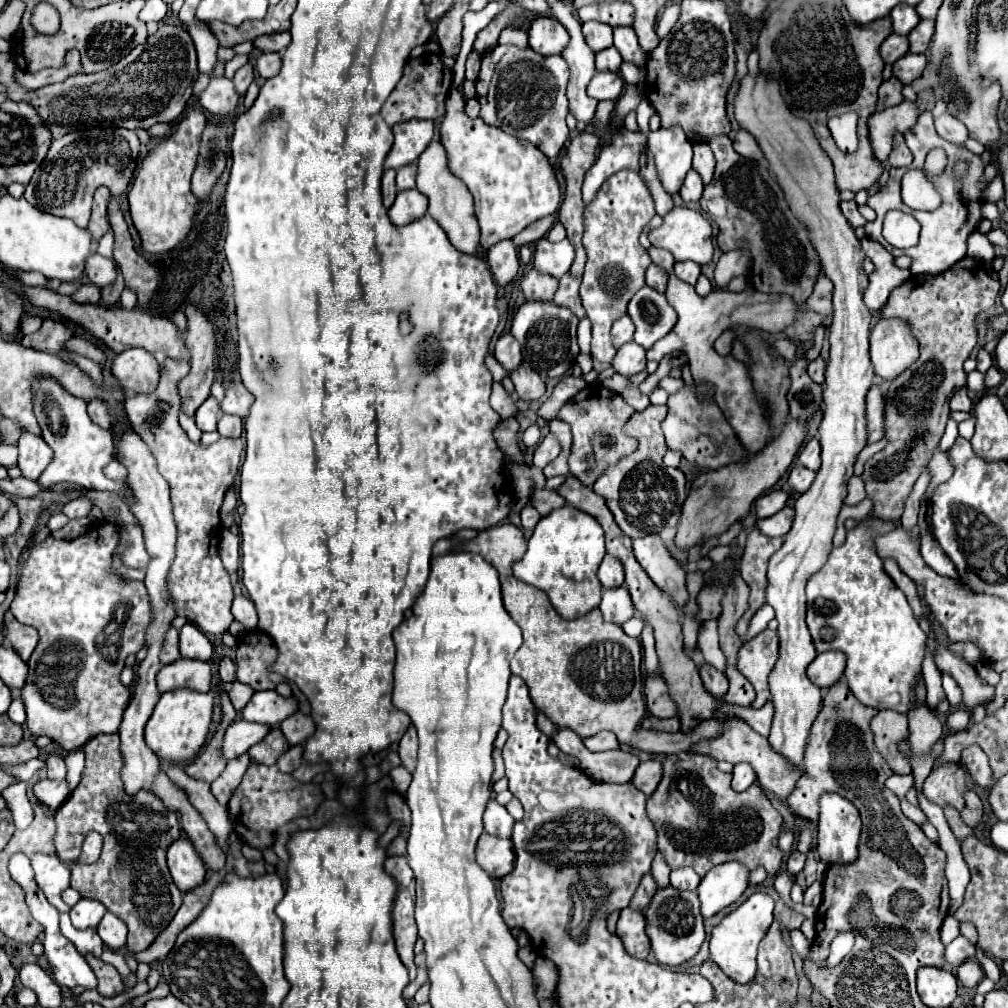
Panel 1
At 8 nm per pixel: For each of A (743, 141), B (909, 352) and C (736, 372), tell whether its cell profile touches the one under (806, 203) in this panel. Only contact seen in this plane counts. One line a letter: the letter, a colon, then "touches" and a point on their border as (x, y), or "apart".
A: touches (755, 140)
B: touches (869, 347)
C: touches (832, 294)

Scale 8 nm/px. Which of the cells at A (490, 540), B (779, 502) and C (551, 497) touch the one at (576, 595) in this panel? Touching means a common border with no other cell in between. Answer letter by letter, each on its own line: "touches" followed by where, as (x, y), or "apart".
A: touches (545, 592)
B: apart
C: touches (553, 510)

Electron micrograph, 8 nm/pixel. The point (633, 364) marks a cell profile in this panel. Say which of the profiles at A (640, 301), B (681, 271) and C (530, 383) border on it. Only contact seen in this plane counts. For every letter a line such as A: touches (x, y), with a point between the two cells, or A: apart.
A: touches (639, 344)
B: apart
C: apart

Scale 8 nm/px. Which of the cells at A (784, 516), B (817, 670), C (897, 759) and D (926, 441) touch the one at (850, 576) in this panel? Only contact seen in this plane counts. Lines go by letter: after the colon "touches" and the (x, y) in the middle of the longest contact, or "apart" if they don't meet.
A: apart
B: touches (841, 652)
C: touches (893, 710)
D: touches (884, 520)

